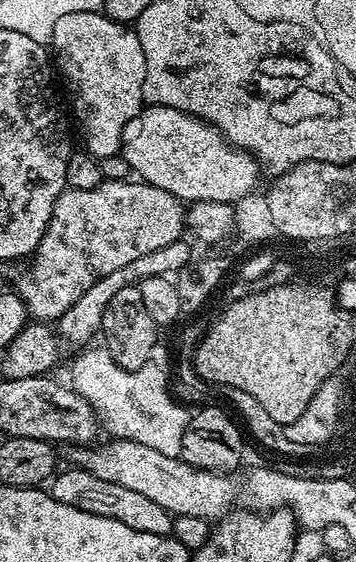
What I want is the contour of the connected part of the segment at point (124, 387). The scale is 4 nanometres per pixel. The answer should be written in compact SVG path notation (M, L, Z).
M86 348L82 352L86 353L73 361L73 390L91 403L98 418L107 423L107 429L113 432L110 434L114 438L147 443L147 447L155 447L155 451L163 451L163 455L180 457L191 413L171 392L170 378L165 378L164 371L156 363L144 365L142 369L124 369L115 363L108 348L93 348Z

